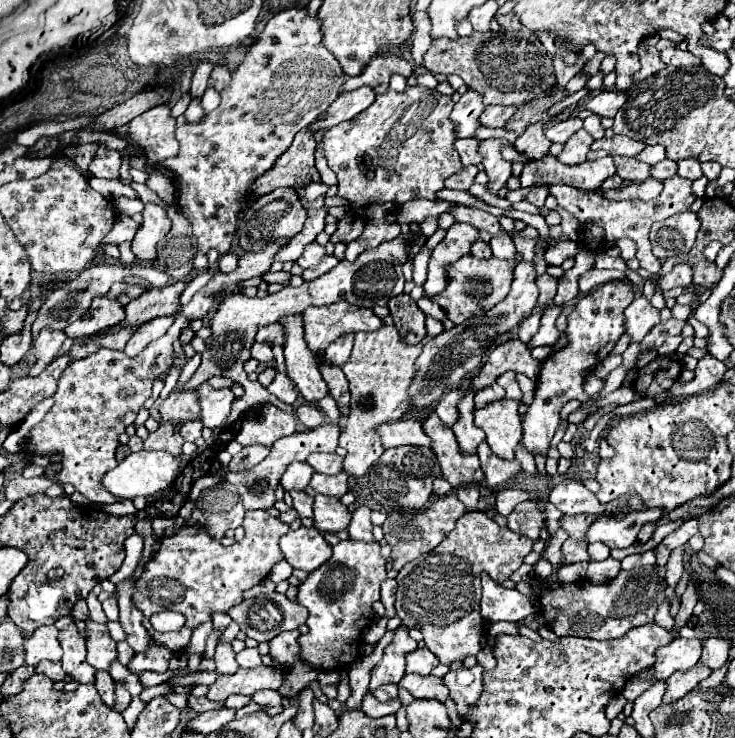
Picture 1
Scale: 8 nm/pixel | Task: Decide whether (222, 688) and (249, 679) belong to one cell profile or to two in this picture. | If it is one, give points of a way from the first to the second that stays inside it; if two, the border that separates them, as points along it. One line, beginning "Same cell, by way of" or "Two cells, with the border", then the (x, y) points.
Same cell, by way of (235, 681)

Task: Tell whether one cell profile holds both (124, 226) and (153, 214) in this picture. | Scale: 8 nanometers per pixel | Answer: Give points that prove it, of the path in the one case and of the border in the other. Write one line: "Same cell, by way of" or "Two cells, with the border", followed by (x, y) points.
Two cells, with the border (131, 242), (134, 239), (136, 232), (139, 230), (139, 225)

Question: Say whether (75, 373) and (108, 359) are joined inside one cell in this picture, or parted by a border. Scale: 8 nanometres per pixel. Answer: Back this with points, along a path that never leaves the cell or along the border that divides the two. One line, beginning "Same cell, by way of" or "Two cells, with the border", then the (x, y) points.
Same cell, by way of (92, 360)

